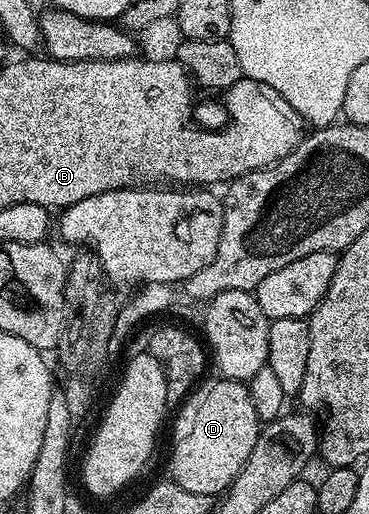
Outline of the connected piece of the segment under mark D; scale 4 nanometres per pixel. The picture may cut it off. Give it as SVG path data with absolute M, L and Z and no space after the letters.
M222 376L207 381L200 381L178 407L169 478L185 488L185 492L219 496L231 485L237 472L245 468L245 460L249 460L249 452L257 444L261 423L242 381Z

